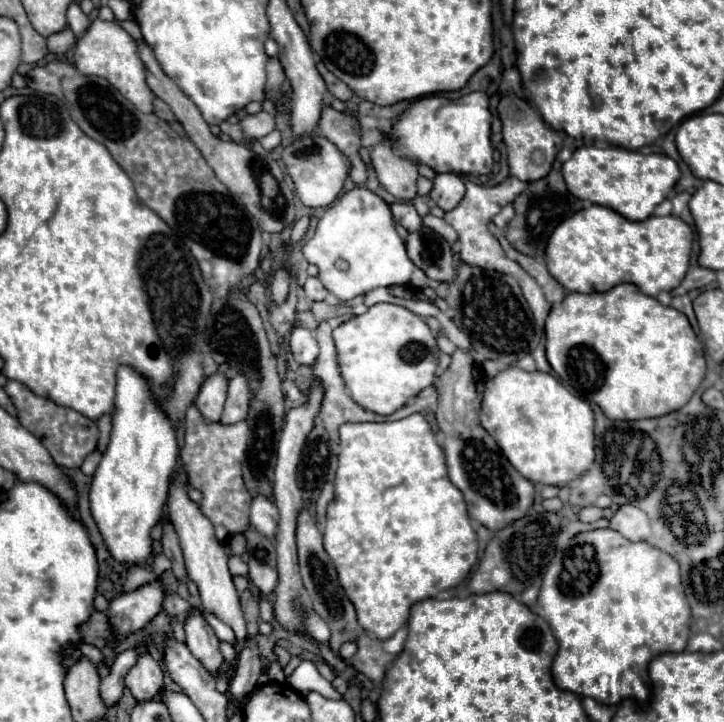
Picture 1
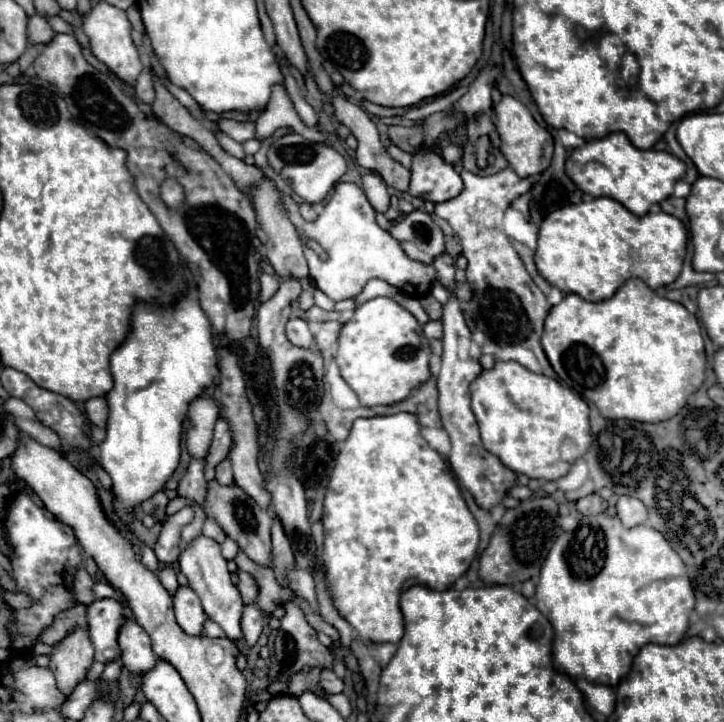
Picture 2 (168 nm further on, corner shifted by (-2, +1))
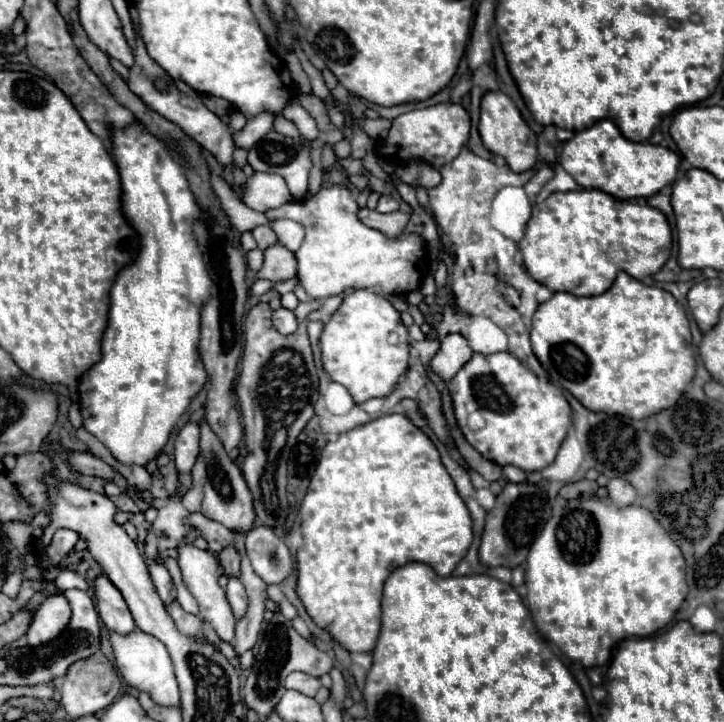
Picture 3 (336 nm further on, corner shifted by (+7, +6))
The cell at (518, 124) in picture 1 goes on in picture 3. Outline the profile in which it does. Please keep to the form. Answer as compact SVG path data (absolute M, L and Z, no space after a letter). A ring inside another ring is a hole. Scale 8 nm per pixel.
M491 91L485 93L481 99L481 121L479 121L479 135L483 139L483 145L503 157L507 161L507 165L515 171L527 171L537 163L537 135L529 129L529 125L523 121L519 109L515 107L515 103L511 101L511 97L507 97L501 91Z

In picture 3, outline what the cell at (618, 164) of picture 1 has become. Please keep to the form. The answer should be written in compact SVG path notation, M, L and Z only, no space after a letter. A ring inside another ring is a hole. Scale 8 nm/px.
M597 121L593 127L575 133L575 137L563 145L559 163L581 187L601 189L615 199L629 201L641 197L647 199L659 193L667 183L673 183L679 157L661 145L633 143L625 139L613 121Z

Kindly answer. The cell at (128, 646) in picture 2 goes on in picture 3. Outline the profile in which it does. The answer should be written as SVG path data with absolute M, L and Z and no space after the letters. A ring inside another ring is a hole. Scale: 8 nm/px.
M105 575L95 579L95 595L97 595L99 617L111 633L129 635L135 631L135 621L123 595Z

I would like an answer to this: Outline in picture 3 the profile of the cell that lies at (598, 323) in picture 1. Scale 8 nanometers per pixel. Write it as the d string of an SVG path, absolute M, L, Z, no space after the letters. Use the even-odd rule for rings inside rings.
M619 273L611 289L595 297L553 293L549 301L539 305L532 320L533 353L549 373L549 379L561 383L561 387L577 397L587 409L647 419L673 407L695 377L691 329L683 305L679 305L669 291L643 285L627 273Z

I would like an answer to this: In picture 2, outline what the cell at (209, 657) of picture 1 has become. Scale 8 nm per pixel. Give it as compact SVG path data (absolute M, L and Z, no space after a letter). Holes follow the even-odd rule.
M180 586L176 594L172 596L174 600L174 614L176 622L182 626L182 630L190 636L200 636L202 634L202 624L206 620L206 614L202 610L202 604L194 590L190 586Z

